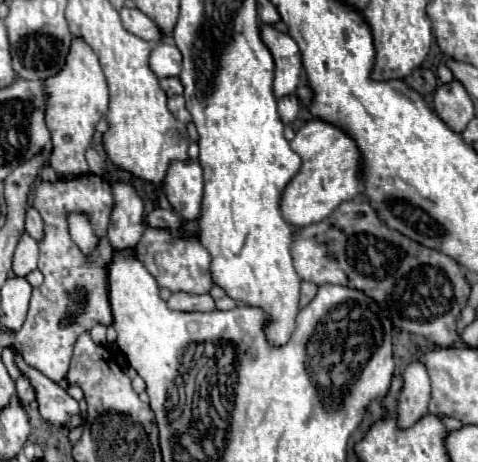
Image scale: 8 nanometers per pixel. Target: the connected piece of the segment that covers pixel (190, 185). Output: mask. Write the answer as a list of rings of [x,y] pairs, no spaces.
[[[171,161],[163,179],[163,191],[179,217],[197,219],[203,195],[203,169],[197,161]]]

